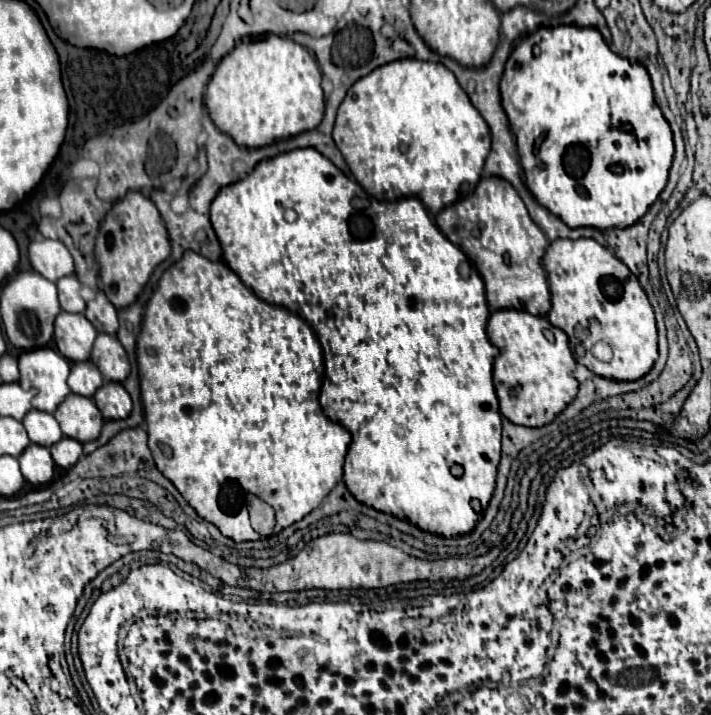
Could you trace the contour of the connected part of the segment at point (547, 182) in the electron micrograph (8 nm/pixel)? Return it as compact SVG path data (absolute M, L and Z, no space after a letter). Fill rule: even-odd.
M558 26L558 28L540 28L532 34L528 34L526 38L520 40L520 44L514 48L514 52L510 54L508 62L506 62L506 70L500 82L500 90L502 90L502 106L508 114L510 120L510 128L516 136L516 144L518 144L518 152L520 152L520 164L524 170L524 178L526 178L526 186L530 188L530 192L534 194L534 198L548 208L550 212L554 212L554 216L558 216L564 224L568 224L570 228L582 228L582 226L592 226L598 230L606 230L606 228L628 228L630 224L636 224L648 210L650 206L658 200L662 188L666 186L668 180L668 170L672 164L672 156L674 156L674 142L672 142L672 130L666 122L666 118L662 116L656 100L654 100L654 92L652 92L652 82L650 76L646 72L646 68L638 62L630 62L618 54L614 54L602 34L596 28L578 28L578 26Z

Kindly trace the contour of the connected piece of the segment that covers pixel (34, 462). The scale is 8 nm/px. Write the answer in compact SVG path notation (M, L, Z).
M30 444L18 458L20 470L24 478L34 484L42 486L48 484L54 478L54 460L50 456L50 450L38 444Z

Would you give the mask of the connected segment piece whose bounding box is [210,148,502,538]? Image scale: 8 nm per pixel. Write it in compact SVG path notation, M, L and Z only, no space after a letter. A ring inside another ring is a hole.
M298 148L280 154L272 160L264 160L256 164L254 172L250 172L244 180L224 186L212 202L210 220L222 244L222 258L240 276L240 280L248 288L252 288L254 294L264 302L282 306L292 314L302 316L314 328L314 334L322 344L322 356L324 356L324 382L320 390L322 410L332 422L342 424L352 434L352 444L348 448L344 462L344 482L352 492L352 496L366 506L392 514L400 520L408 520L410 524L430 534L438 534L444 538L470 534L478 526L478 520L482 520L482 516L478 516L470 508L470 500L478 498L482 508L486 508L496 488L496 472L500 464L500 446L502 446L500 444L502 416L498 408L496 388L492 382L492 364L494 358L498 356L498 348L490 344L486 334L490 308L486 304L486 292L478 272L474 268L470 268L470 276L464 276L460 272L462 262L468 262L466 254L442 236L442 232L428 218L426 208L418 198L402 198L394 200L392 204L378 202L376 198L368 196L358 182L344 176L328 158L324 158L314 148ZM286 210L296 212L294 222L286 220L284 216ZM454 464L464 468L462 478L452 476L450 470Z

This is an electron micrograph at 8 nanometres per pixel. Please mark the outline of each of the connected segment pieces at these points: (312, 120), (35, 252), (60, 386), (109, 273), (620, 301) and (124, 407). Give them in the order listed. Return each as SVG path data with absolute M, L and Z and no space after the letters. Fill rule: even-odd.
M262 36L252 40L242 40L230 54L226 54L206 88L206 108L218 130L226 132L236 144L244 148L262 148L274 144L274 140L286 140L298 136L298 132L314 130L324 116L324 92L322 92L322 72L314 56L300 44L282 36Z
M60 240L32 242L28 248L32 268L50 282L74 274L74 258Z
M52 348L23 351L18 357L19 384L22 388L36 388L32 406L42 412L56 412L56 408L70 396L66 384L70 362Z
M128 192L122 200L114 202L114 206L106 214L106 218L100 226L100 234L96 238L96 260L100 264L100 290L106 292L108 300L116 308L128 308L138 298L142 288L146 286L154 268L160 262L164 262L168 256L170 256L168 230L166 230L162 218L160 218L158 208L154 206L154 202L150 198L146 198L142 192Z
M590 238L554 240L542 264L548 272L552 294L548 320L568 334L578 364L608 380L640 380L646 376L658 358L658 330L646 292L626 264ZM580 330L586 336L580 336ZM598 340L606 340L612 346L614 358L610 364L598 362L590 354L592 344Z
M104 382L94 394L94 402L106 420L124 420L130 416L130 394L118 382Z

